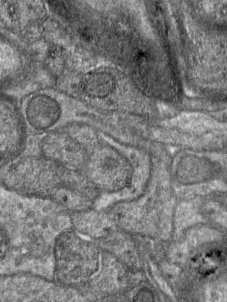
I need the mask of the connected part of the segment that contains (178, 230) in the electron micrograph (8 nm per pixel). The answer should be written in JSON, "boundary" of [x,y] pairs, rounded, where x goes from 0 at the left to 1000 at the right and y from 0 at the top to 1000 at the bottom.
{"boundary":[[[885,649],[784,662],[767,695],[753,798],[793,795],[815,765],[859,745],[921,738],[885,699],[899,662],[903,652]]]}

